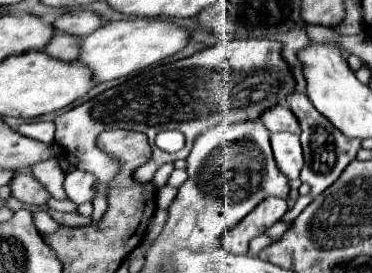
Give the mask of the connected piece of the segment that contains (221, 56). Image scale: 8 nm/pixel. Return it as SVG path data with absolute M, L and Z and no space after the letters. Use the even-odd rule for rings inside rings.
M259 39L217 43L187 59L145 69L133 75L129 81L111 87L97 97L57 115L53 121L55 141L77 159L77 169L93 173L97 177L97 193L93 199L93 223L97 223L105 213L105 183L111 181L119 171L117 163L107 153L95 147L95 137L101 131L133 129L147 133L153 157L145 163L145 167L139 167L133 173L133 179L137 183L149 183L153 179L153 173L163 163L187 159L193 139L201 131L225 121L225 105L227 123L255 119L267 107L281 103L293 91L293 85L295 81L289 75L287 63L279 57L279 43ZM165 129L177 129L185 135L185 147L179 153L165 153L155 147L155 135Z

